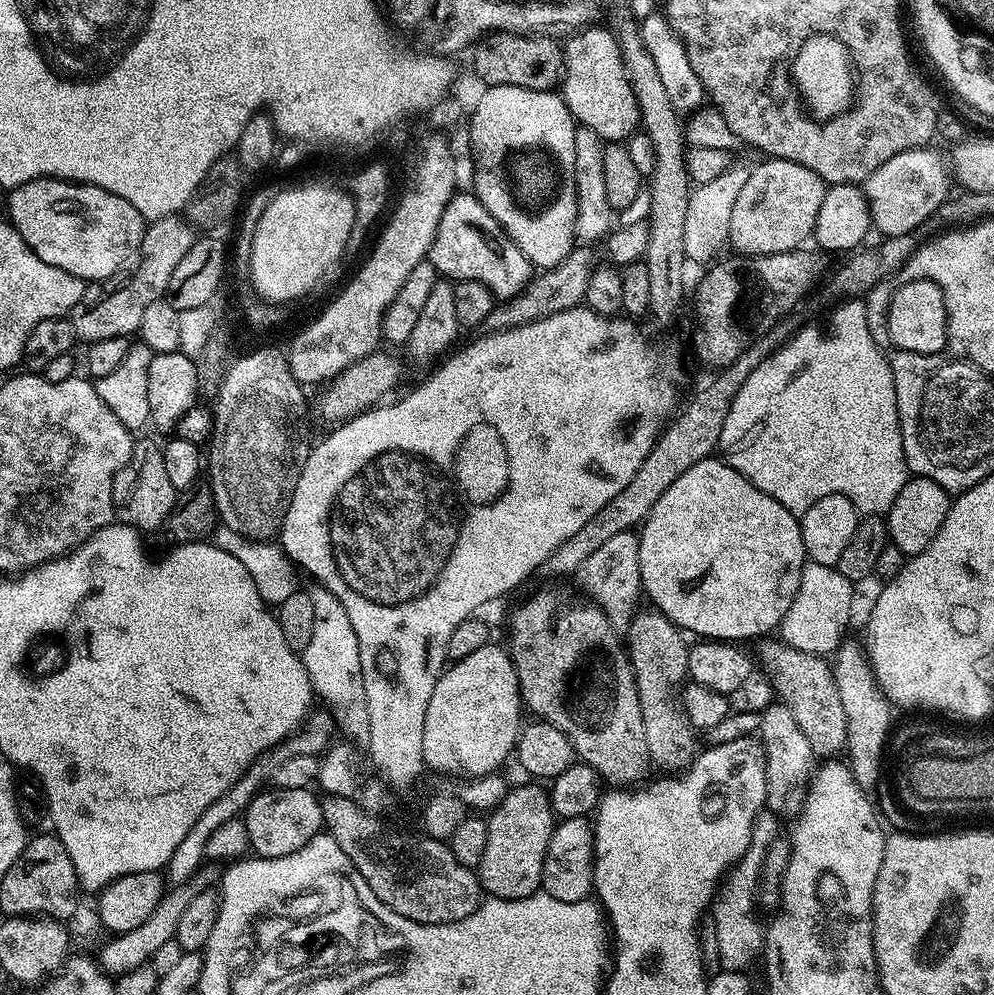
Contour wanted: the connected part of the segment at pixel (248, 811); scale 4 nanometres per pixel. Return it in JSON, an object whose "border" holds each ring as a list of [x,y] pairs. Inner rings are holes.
{"border":[[[275,786],[257,792],[242,813],[248,835],[248,847],[259,859],[282,858],[302,850],[310,838],[321,835],[324,828],[321,797],[307,788],[286,790]]]}

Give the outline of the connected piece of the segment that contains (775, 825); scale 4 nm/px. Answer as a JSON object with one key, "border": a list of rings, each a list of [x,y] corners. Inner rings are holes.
{"border":[[[765,806],[756,816],[755,822],[749,834],[748,844],[745,846],[745,854],[723,875],[722,881],[717,887],[717,892],[710,905],[710,916],[714,924],[714,940],[720,954],[719,967],[723,971],[741,971],[745,969],[764,946],[764,932],[762,926],[756,922],[751,914],[752,894],[758,882],[758,872],[761,873],[765,865],[765,856],[768,847],[781,835],[780,820],[773,809]]]}

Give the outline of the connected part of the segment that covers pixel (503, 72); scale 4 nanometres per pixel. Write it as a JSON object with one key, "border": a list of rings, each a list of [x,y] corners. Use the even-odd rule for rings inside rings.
{"border":[[[499,32],[485,36],[471,49],[472,68],[481,85],[518,86],[530,90],[551,92],[561,83],[564,74],[564,49],[548,34],[513,36]]]}

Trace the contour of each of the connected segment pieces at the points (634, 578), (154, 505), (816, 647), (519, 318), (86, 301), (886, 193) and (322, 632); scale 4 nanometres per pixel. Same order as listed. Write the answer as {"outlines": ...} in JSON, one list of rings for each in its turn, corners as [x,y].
{"outlines":[[[[633,531],[616,534],[586,558],[578,573],[578,581],[580,580],[585,594],[588,595],[585,597],[604,612],[612,627],[617,630],[627,629],[638,611],[636,603],[642,600],[639,549],[639,537]]],[[[137,439],[132,446],[130,462],[126,462],[126,466],[122,466],[122,470],[118,470],[118,474],[112,479],[112,510],[115,519],[144,534],[154,531],[155,528],[156,531],[163,529],[178,495],[178,490],[170,486],[170,477],[166,475],[166,465],[162,462],[163,453],[163,447],[159,443],[156,445],[152,440]]],[[[807,561],[799,578],[798,592],[794,596],[794,602],[783,616],[778,634],[781,640],[788,645],[804,652],[821,656],[831,655],[843,641],[842,634],[847,631],[852,583],[845,578],[834,566],[822,566],[821,563]]],[[[573,247],[572,253],[558,266],[543,269],[539,274],[533,275],[531,283],[519,295],[493,306],[490,314],[486,314],[486,318],[480,323],[479,331],[487,334],[510,330],[518,326],[526,326],[530,322],[541,320],[550,314],[558,314],[562,310],[570,310],[577,307],[583,301],[586,294],[588,278],[594,267],[592,252],[588,248],[591,247]]],[[[176,216],[151,221],[145,227],[138,259],[135,261],[136,269],[133,270],[128,284],[122,285],[116,292],[112,282],[89,283],[80,301],[72,307],[70,319],[77,337],[81,341],[91,342],[102,338],[131,337],[139,333],[142,313],[146,311],[146,306],[150,306],[150,302],[161,299],[167,293],[174,266],[178,266],[178,262],[186,258],[186,250],[190,250],[194,239],[194,232],[191,231],[193,232],[193,229]]],[[[935,147],[911,148],[902,154],[894,154],[890,162],[882,162],[874,174],[862,182],[862,191],[868,201],[872,216],[872,228],[880,231],[881,237],[913,234],[924,223],[931,221],[936,211],[949,199],[950,176]]],[[[313,587],[310,591],[310,602],[314,602],[314,631],[310,637],[310,646],[306,646],[302,654],[302,661],[311,691],[315,695],[317,692],[328,703],[335,727],[339,731],[341,728],[353,745],[367,745],[370,710],[366,710],[366,690],[362,682],[358,634],[354,634],[354,626],[350,626],[350,618],[342,602],[334,598],[329,588]]]]}

